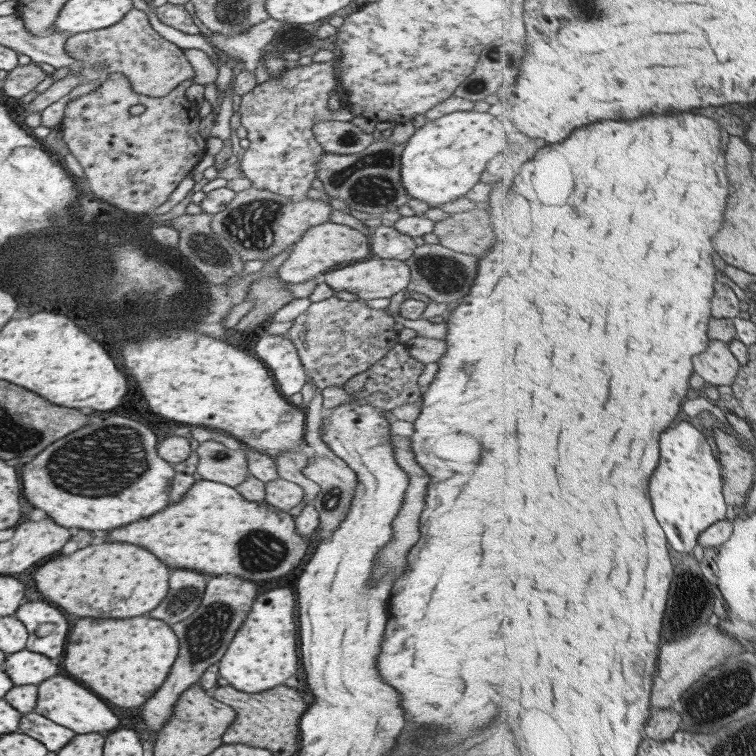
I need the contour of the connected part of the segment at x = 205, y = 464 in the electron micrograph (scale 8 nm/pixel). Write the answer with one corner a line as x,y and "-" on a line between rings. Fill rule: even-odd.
209,439
200,443
197,472
204,480
235,487
249,476
247,456
244,451
229,450
222,443

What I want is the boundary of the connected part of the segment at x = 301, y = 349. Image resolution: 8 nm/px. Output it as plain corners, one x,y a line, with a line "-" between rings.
335,297
313,302
297,316
289,328
290,340
296,347
308,378
325,389
342,387
355,374
368,370
399,341
394,318
385,309
374,309
366,302
346,301

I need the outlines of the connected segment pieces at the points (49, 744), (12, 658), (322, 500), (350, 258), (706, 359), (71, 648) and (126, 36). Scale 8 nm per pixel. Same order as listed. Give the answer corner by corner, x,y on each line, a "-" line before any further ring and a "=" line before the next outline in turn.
34,712
21,716
18,732
39,740
49,752
57,752
60,748
64,748
74,736
72,730
=
28,649
8,654
1,668
18,686
39,685
50,676
58,674
58,664
52,664
52,660
48,660
46,656
40,656
=
328,452
328,454
315,454
314,462
310,465
307,464
306,468
303,468
303,473
306,478
313,480
321,486
320,492
316,495
312,504
318,511
321,534
328,535
334,532
342,524
342,521
346,519
356,492
358,477
344,460
332,454
332,452
=
328,221
310,227
300,237
288,259
280,266
276,274
285,283
300,284
300,282
306,282
307,280
319,279
324,272
332,270
338,264
354,263
360,258
366,258
370,254
370,250
369,237
348,225
=
712,340
711,348
704,354
695,356
695,372
701,375
708,384
717,386
733,386
743,365
730,350
729,343
=
136,616
132,620
92,620
84,618
70,630
64,650
64,670
82,680
104,700
122,706
142,706
166,680
178,658
178,638
172,628
154,618
=
138,9
124,13
124,16
111,27
70,35
66,40
68,56
81,63
103,63
109,66
105,75
120,72
128,76
134,92
144,96
162,98
178,88
182,83
195,78
195,70
184,55
182,48
165,40
148,21
148,15

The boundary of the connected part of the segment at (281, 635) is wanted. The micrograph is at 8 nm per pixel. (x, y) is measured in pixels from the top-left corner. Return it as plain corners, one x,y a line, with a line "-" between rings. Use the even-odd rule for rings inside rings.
276,588
257,596
242,628
220,660
220,676
236,690
254,694
284,684
298,670
296,652
296,599
290,588

